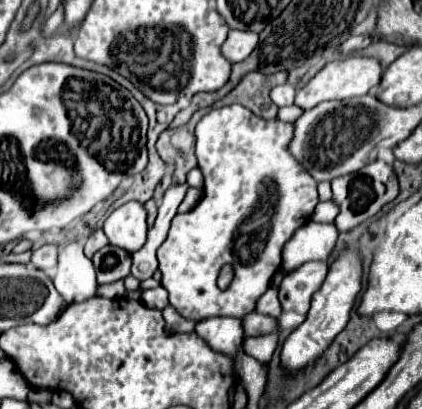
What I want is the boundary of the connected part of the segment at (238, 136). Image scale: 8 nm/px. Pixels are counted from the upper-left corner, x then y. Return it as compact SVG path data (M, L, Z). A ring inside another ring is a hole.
M230 104L226 108L214 108L210 110L196 126L196 158L198 158L198 166L204 174L204 190L202 190L202 198L198 202L198 206L194 206L194 210L184 212L184 214L176 214L168 232L166 242L158 248L158 262L160 262L160 272L162 272L162 286L168 290L168 302L170 306L174 306L174 310L194 322L202 322L206 318L214 318L214 316L234 316L234 318L244 318L246 314L256 310L256 302L258 298L268 290L270 286L270 278L274 276L274 272L280 268L280 252L284 242L294 234L296 228L300 228L302 224L306 224L318 204L318 192L316 192L316 182L314 178L310 178L310 174L306 174L302 170L302 166L298 166L298 162L294 162L294 158L290 158L286 144L290 142L290 134L292 134L292 126L294 124L286 124L280 120L262 120L258 116L254 116L248 108L240 106L240 104ZM224 264L236 264L236 280L232 280L232 284L226 290L220 290L216 280L218 280L218 272Z

